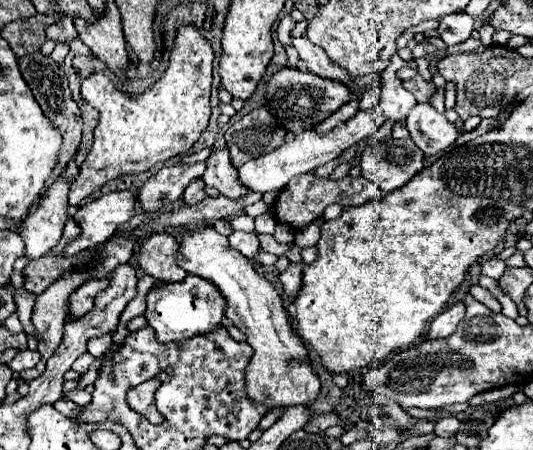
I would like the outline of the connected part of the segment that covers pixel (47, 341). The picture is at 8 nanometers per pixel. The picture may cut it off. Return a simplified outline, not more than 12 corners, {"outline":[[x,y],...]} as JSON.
{"outline":[[76,269],[36,297],[32,325],[46,361],[62,341],[68,295],[90,279]]}

